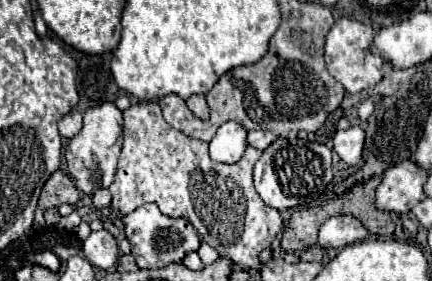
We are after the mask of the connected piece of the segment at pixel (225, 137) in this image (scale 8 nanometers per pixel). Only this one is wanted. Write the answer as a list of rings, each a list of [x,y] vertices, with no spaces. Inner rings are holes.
[[[225,122],[219,126],[217,134],[211,140],[211,158],[215,162],[235,164],[241,160],[247,148],[247,132],[237,122]]]

